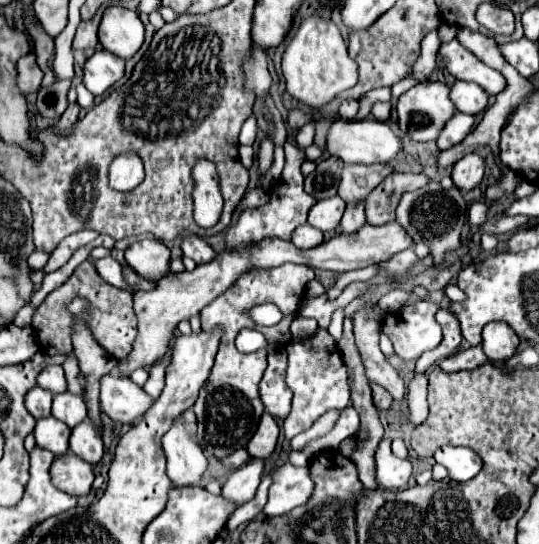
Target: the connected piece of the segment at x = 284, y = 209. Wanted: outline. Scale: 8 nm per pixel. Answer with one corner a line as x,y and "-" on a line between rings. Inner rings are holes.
290,141
284,143
284,151
286,151
286,167
282,171
280,181
270,191
270,203
264,205
264,207
258,207
258,209
246,209
242,213
242,217
238,219
236,227
232,227
226,233
226,247
234,247
238,243
258,243
264,237
290,239
292,231
298,225
304,225
306,223
308,211
316,203
316,199
312,195
304,193
304,189
302,189
304,175
300,173
300,165
306,161
306,153
300,147
292,145

